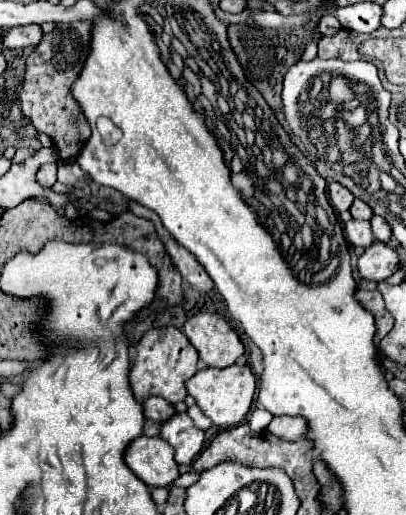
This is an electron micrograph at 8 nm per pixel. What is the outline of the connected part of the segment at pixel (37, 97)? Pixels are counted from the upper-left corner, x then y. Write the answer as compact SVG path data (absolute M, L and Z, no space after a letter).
M89 20L57 24L57 28L51 34L45 34L41 44L27 58L25 84L21 90L21 110L25 116L31 118L37 130L53 138L59 150L59 160L65 164L77 160L79 150L91 136L89 122L85 120L85 114L81 112L77 100L71 96L71 86L81 74L81 68L85 66L91 48L91 30L93 22Z

